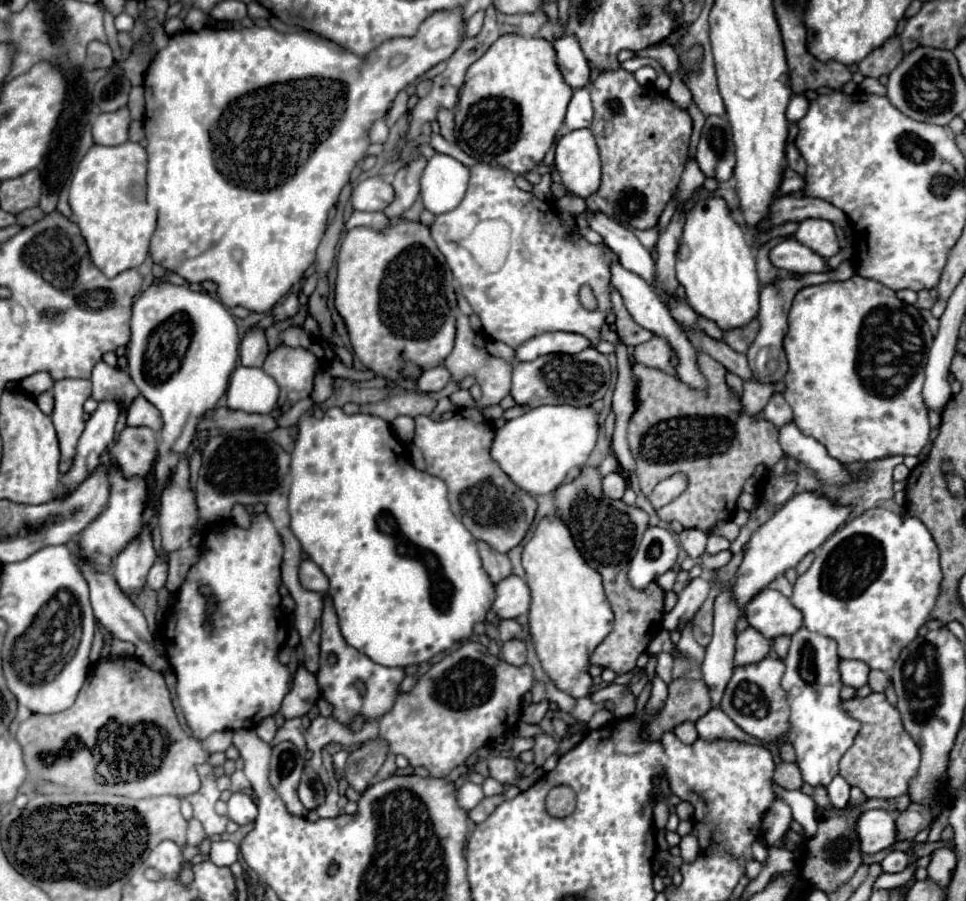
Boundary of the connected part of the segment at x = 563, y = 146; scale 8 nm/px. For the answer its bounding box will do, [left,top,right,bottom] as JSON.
[556,130,600,198]

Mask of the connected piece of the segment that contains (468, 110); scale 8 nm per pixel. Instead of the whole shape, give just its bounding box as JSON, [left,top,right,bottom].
[454,34,572,174]

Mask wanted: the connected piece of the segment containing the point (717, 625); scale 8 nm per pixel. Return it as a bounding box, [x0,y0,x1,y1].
[702,588,740,708]

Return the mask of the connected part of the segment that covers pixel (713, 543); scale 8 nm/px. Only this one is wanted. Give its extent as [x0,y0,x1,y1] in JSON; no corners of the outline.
[706,535,730,554]

